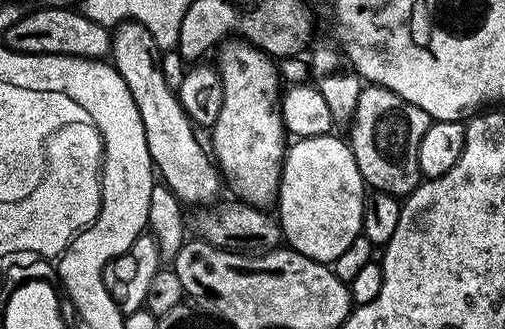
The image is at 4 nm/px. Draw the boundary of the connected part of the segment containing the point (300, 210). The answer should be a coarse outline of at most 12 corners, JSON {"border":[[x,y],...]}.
{"border":[[313,143],[281,188],[289,249],[331,263],[362,236],[365,181]]}

